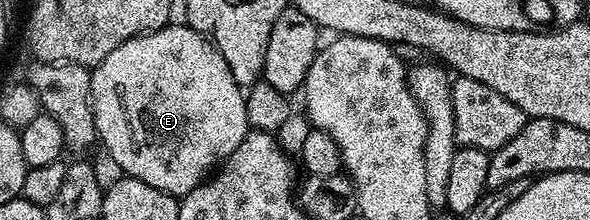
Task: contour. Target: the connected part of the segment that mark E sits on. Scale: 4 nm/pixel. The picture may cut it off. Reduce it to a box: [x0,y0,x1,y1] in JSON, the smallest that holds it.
[90,25,252,197]

